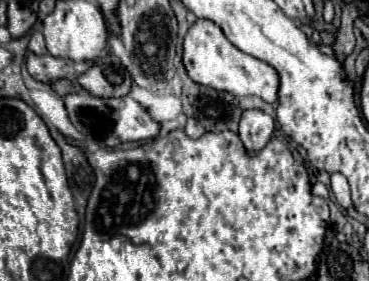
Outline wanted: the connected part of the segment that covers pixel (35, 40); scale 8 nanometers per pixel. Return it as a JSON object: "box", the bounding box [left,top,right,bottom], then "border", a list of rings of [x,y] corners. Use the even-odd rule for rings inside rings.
{"box":[29,32,47,54],"border":[[[33,32],[31,34],[31,40],[29,40],[29,50],[35,52],[35,54],[45,54],[47,48],[45,48],[45,40],[43,40],[43,34],[41,32]]]}

